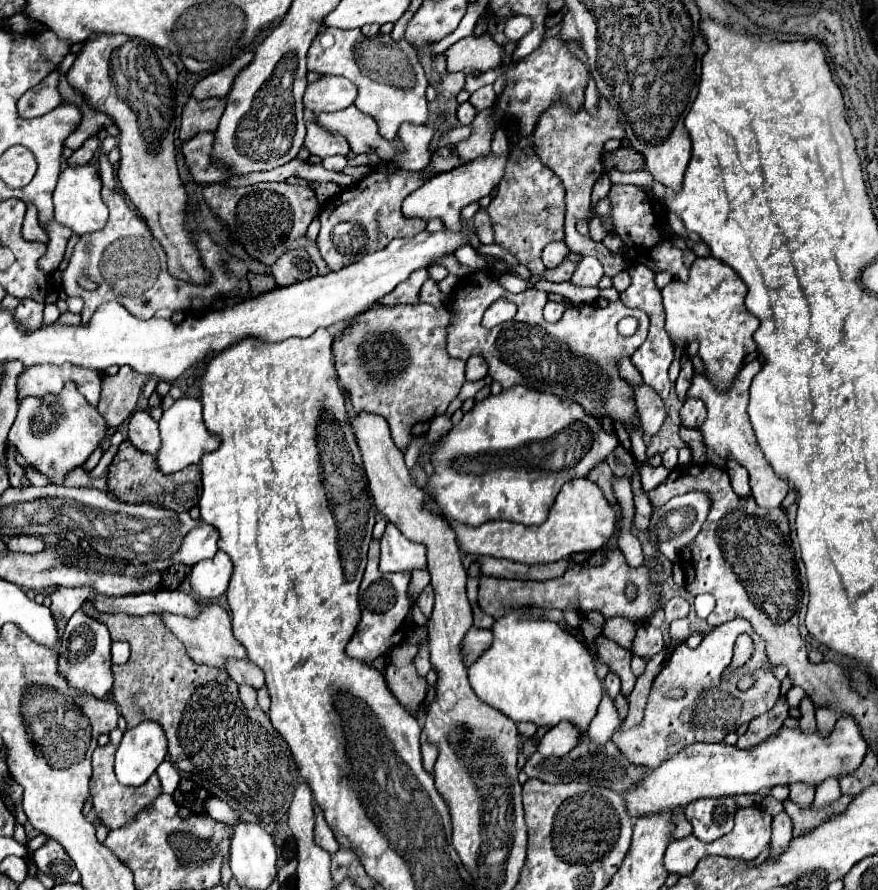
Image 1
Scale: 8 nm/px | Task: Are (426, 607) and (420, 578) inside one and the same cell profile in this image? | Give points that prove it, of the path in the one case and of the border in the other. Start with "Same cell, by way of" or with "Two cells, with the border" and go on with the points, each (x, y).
Two cells, with the border (414, 599), (416, 599), (423, 592), (423, 589), (425, 589), (425, 587), (427, 587), (427, 585), (430, 584)

